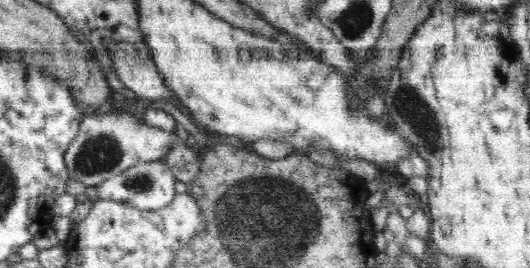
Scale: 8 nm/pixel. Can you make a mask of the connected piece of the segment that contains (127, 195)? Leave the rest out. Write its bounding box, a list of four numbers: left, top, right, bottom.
[95,160,177,211]

